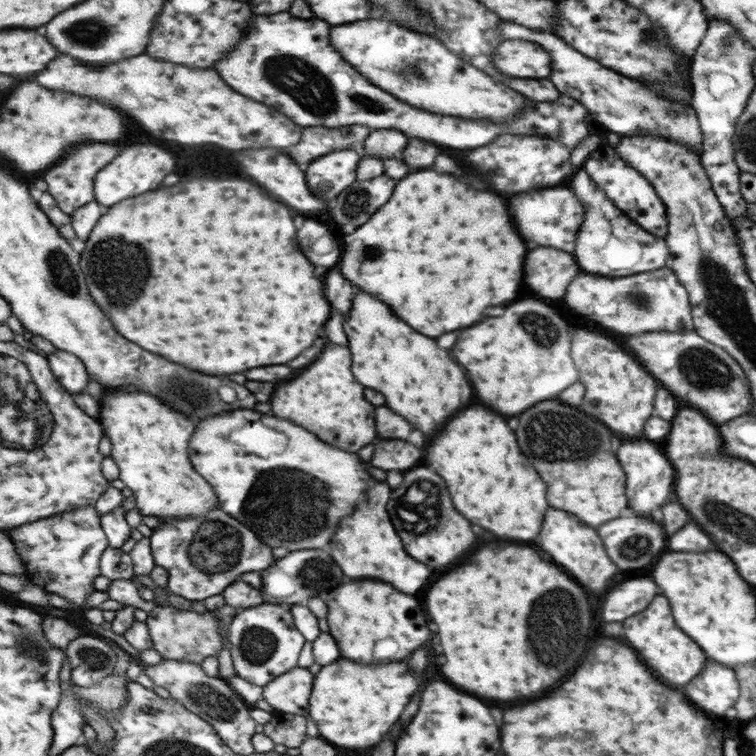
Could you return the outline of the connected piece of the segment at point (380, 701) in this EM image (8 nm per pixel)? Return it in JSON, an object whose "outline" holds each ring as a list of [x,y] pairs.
{"outline":[[[339,657],[331,664],[321,666],[312,682],[308,716],[315,722],[319,736],[333,746],[361,748],[381,740],[391,724],[401,716],[409,696],[417,690],[419,676],[411,674],[403,662],[385,666],[365,666]]]}

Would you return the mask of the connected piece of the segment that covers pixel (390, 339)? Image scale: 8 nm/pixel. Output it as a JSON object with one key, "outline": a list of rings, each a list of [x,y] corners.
{"outline":[[[357,292],[357,298],[353,298],[353,310],[349,310],[349,316],[343,320],[343,330],[349,340],[349,350],[353,350],[353,374],[357,374],[357,382],[361,382],[365,388],[381,392],[385,406],[409,424],[417,424],[413,430],[419,430],[425,438],[433,436],[439,430],[437,426],[443,426],[455,412],[469,404],[471,388],[461,368],[449,360],[447,352],[439,350],[435,340],[417,334],[405,322],[397,320],[389,308],[375,298]]]}

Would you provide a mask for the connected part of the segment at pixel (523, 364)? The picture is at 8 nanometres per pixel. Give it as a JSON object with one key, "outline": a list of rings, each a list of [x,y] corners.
{"outline":[[[519,300],[503,310],[497,318],[485,318],[477,326],[469,326],[457,334],[457,340],[451,348],[453,358],[469,370],[473,386],[477,386],[477,398],[489,408],[505,416],[515,416],[529,406],[555,398],[563,388],[571,386],[577,380],[577,370],[569,358],[569,332],[567,324],[545,304],[537,300]]]}

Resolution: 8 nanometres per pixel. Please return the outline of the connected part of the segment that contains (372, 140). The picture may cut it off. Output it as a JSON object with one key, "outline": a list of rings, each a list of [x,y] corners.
{"outline":[[[373,130],[365,138],[363,156],[375,158],[397,158],[405,148],[405,136],[397,130]]]}

